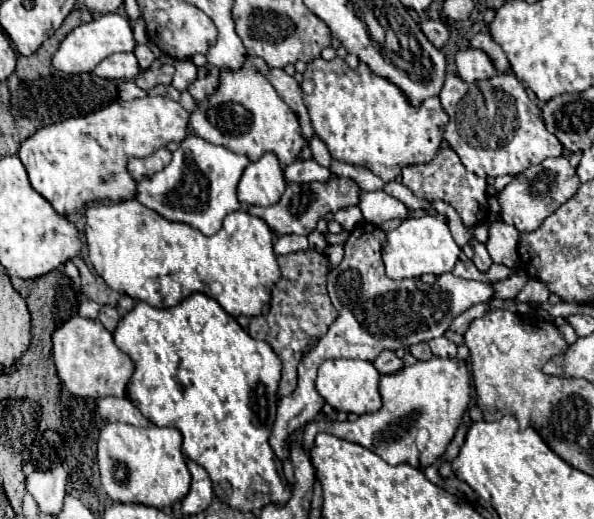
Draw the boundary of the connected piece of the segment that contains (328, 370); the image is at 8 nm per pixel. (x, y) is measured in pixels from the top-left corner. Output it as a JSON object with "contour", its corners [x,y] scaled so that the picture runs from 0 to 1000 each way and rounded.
{"contour":[[[554,692],[537,707],[530,746],[534,746],[537,761],[557,784],[564,784],[567,792],[611,800],[611,796],[638,792],[641,780],[645,780],[641,761],[635,753],[638,726],[641,726],[641,719],[635,719],[628,699],[621,699],[621,696],[608,696],[608,692]]]}

